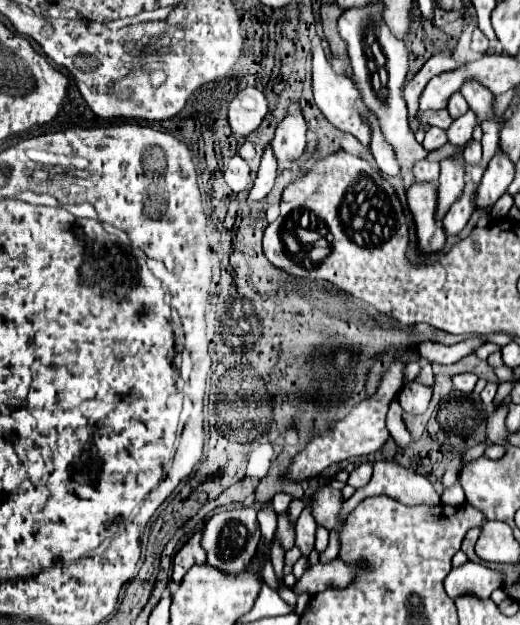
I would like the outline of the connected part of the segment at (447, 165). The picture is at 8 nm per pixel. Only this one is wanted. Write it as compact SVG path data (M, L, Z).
M447 159L441 161L441 175L439 175L439 199L437 199L437 209L435 209L435 221L443 221L443 217L447 215L449 207L453 203L457 203L463 195L463 187L465 187L465 175L461 165L457 165L455 161Z

